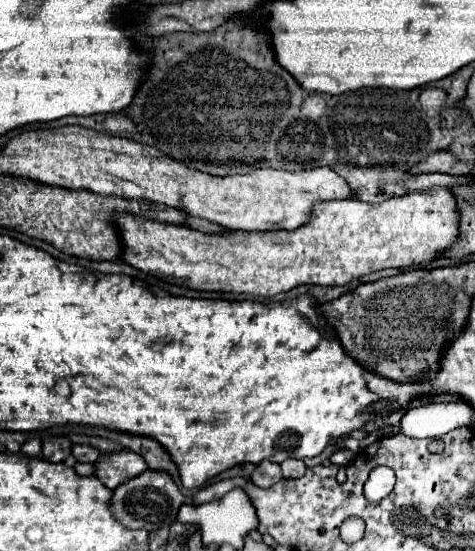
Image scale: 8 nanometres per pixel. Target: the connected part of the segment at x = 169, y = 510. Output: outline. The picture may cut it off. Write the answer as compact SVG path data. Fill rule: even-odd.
M144 470L142 474L114 488L112 500L110 500L110 512L124 528L130 528L130 530L144 528L148 532L154 532L164 526L170 526L176 520L176 512L182 504L184 504L184 496L180 494L178 486L174 484L168 472Z

